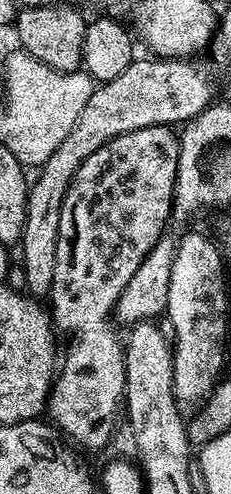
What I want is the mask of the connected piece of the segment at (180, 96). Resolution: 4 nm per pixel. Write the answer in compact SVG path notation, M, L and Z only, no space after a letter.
M155 57L150 60L132 60L131 65L125 67L121 75L117 75L117 79L96 84L95 90L89 95L91 105L85 103L87 113L82 113L83 117L87 117L87 121L77 121L79 129L74 129L75 133L69 131L71 141L65 141L67 145L61 143L63 149L57 147L59 153L53 151L36 172L39 174L30 182L25 207L25 215L29 215L25 219L29 221L23 224L23 231L31 229L35 207L49 207L51 215L43 219L55 219L55 226L61 227L61 207L65 203L65 195L74 175L71 169L77 171L83 160L93 155L93 151L97 151L97 147L101 147L112 137L141 127L178 126L190 121L202 109L212 104L214 97L211 96L215 93L215 69L209 62L181 57Z

